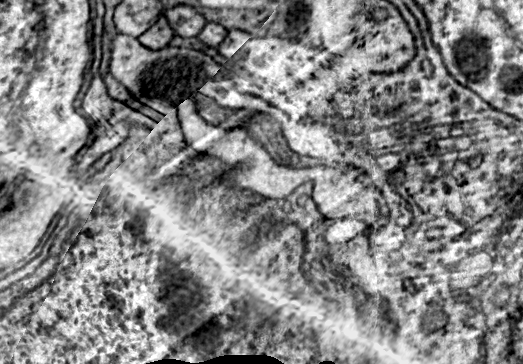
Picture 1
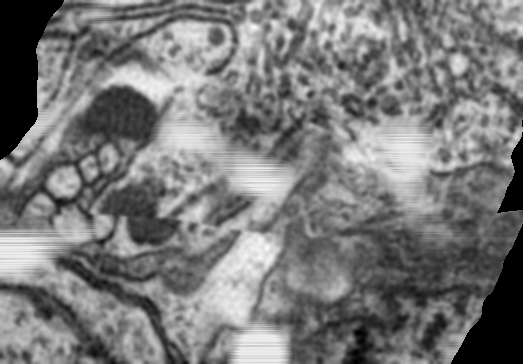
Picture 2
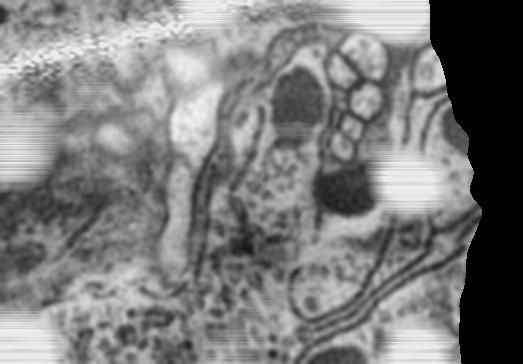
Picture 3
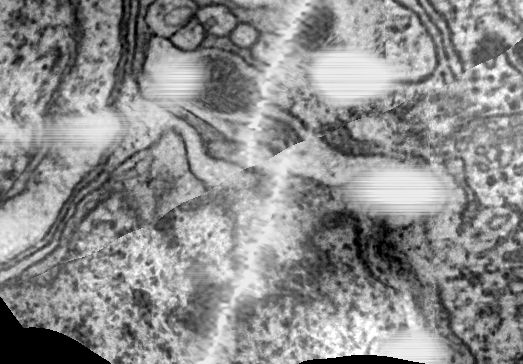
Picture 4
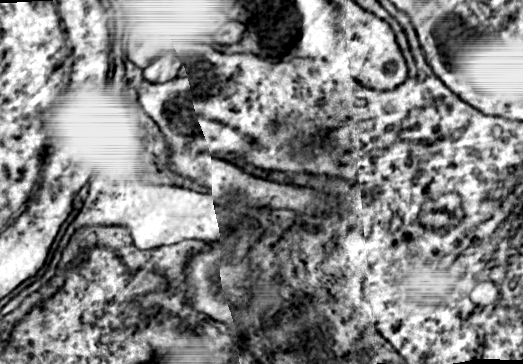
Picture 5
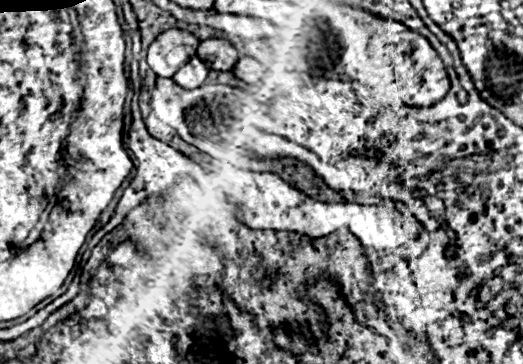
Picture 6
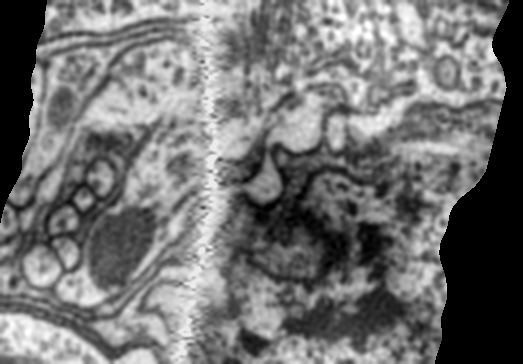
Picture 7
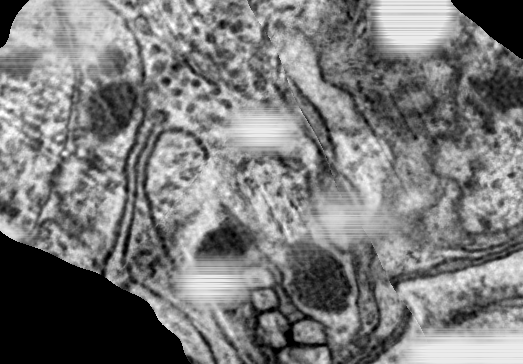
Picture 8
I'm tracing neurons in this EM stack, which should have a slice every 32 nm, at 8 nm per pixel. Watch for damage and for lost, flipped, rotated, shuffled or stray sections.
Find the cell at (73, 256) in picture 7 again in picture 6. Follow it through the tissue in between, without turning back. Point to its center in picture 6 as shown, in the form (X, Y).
(194, 74)

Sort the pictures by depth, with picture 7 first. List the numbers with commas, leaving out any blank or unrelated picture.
7, 1, 4, 6, 8, 3, 2, 5

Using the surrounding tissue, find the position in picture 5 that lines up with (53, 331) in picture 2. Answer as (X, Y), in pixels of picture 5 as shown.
(42, 80)

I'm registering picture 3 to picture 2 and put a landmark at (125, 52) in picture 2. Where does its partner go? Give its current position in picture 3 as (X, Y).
(382, 244)

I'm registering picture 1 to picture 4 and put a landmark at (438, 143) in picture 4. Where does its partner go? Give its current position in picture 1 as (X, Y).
(380, 154)

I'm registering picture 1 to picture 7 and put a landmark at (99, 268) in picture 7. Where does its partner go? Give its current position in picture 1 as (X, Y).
(151, 69)

